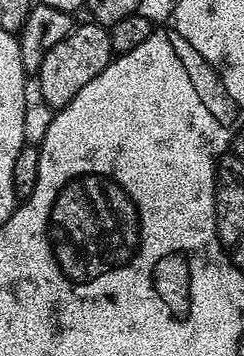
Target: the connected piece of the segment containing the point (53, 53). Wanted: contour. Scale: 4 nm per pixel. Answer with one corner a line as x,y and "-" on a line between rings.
95,22
88,24
77,23
58,46
45,52
42,58
42,66
38,73
40,79
40,96
52,107
52,110
59,110
69,104
76,97
82,86
87,86
106,70
106,66
114,58
114,51
111,46
109,29
105,25

